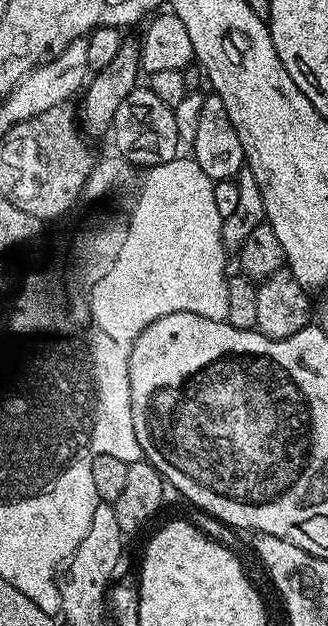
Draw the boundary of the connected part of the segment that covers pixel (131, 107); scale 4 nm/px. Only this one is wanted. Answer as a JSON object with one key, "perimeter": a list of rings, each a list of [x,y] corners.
{"perimeter":[[[147,85],[136,86],[135,91],[129,93],[129,97],[125,97],[125,101],[121,101],[121,109],[117,109],[117,117],[115,118],[114,135],[115,143],[119,146],[118,154],[127,162],[135,164],[136,167],[152,167],[168,163],[180,154],[181,144],[177,133],[175,112],[169,105],[165,105],[165,101],[161,101],[161,97],[157,97],[157,93],[153,93],[150,86]]]}

